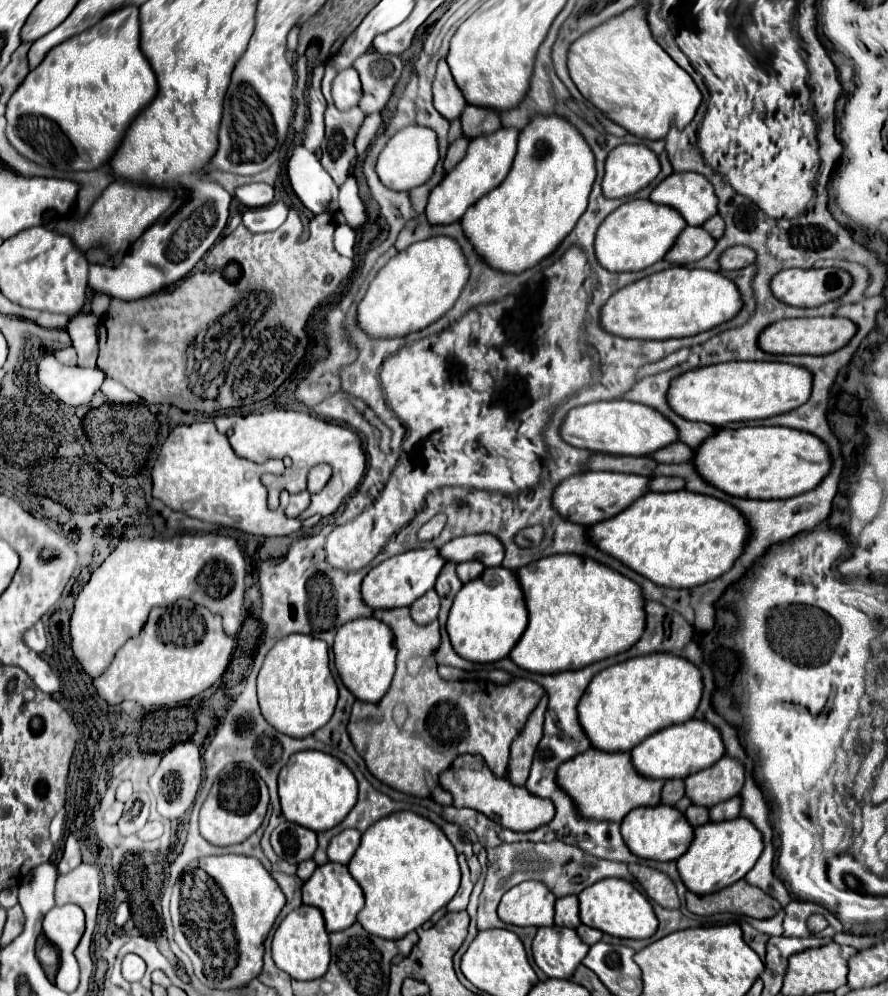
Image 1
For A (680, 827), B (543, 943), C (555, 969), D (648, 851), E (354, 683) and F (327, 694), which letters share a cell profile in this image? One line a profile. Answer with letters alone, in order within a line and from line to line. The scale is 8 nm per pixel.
A D
B C
E
F

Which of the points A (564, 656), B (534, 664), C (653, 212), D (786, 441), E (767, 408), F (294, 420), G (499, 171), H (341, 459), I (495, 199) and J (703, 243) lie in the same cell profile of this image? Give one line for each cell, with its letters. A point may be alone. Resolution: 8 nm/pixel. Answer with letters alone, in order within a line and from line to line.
A B
C
D
E
F H
G
I
J

